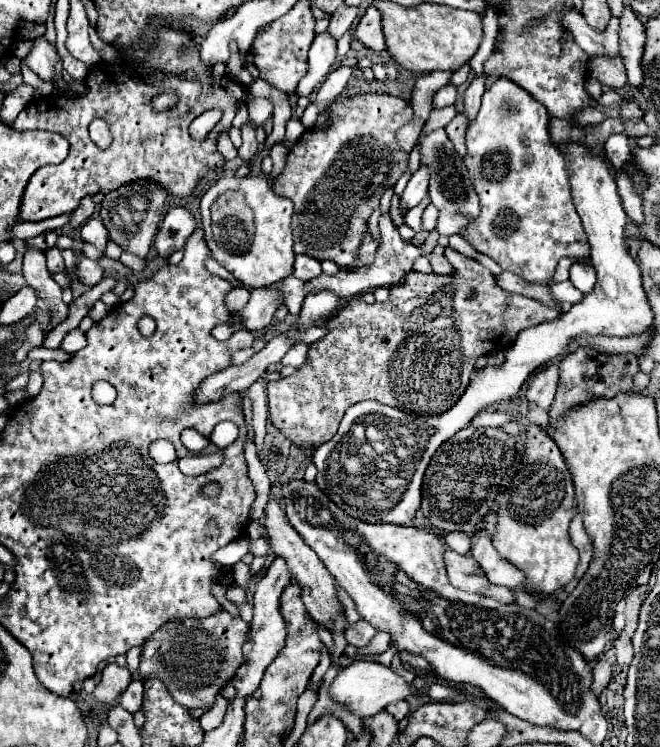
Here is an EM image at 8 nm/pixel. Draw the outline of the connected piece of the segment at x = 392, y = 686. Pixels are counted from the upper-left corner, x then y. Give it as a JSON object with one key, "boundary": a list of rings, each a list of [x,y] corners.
{"boundary":[[[358,660],[358,662],[352,662],[352,664],[344,666],[338,672],[338,676],[332,680],[328,692],[330,692],[330,698],[334,702],[344,706],[346,710],[350,710],[358,718],[368,718],[368,716],[384,710],[392,702],[406,700],[408,696],[418,694],[416,688],[408,686],[398,672],[394,672],[392,668],[386,668],[382,664],[368,662],[368,660]]]}

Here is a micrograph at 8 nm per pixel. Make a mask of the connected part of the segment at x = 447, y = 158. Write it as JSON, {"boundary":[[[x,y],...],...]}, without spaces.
{"boundary":[[[434,130],[430,134],[420,136],[418,148],[420,148],[420,164],[426,166],[426,168],[430,168],[430,188],[428,188],[430,200],[440,210],[436,230],[442,236],[458,234],[480,212],[480,202],[478,202],[478,196],[474,192],[474,186],[472,186],[472,182],[468,178],[466,164],[458,156],[458,152],[454,150],[454,146],[448,140],[448,136],[446,136],[444,130]]]}

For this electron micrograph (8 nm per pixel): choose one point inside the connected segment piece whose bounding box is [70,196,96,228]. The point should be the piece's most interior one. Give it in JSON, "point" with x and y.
{"point":[86,209]}

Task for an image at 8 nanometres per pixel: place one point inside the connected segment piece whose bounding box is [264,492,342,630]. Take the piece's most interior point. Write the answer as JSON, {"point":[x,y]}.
{"point":[319,593]}

